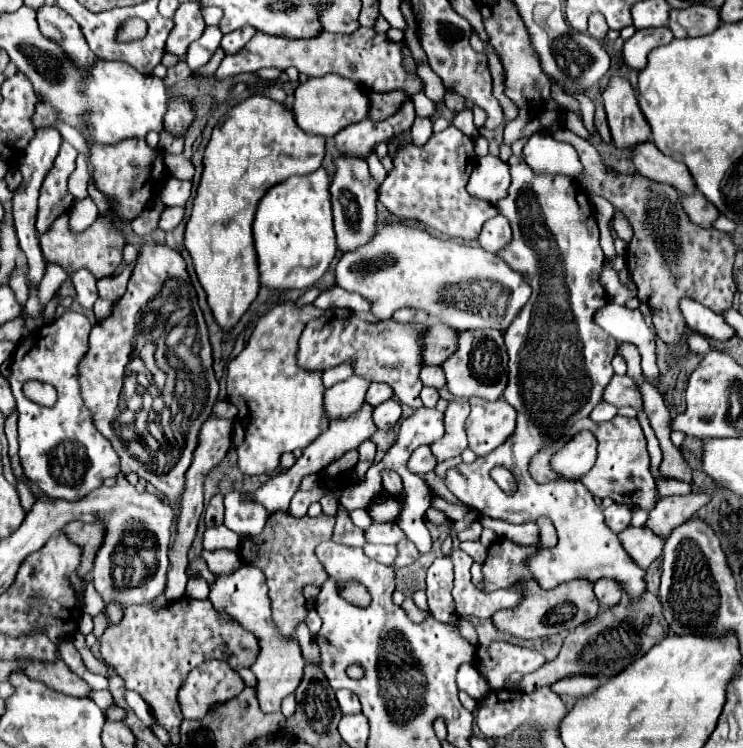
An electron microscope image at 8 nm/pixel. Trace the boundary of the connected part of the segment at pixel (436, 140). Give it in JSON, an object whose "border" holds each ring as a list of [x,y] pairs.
{"border":[[[448,126],[446,130],[432,134],[424,146],[416,146],[412,142],[400,144],[392,158],[394,168],[378,190],[380,202],[400,220],[418,220],[426,228],[438,230],[450,238],[462,238],[466,242],[476,240],[484,222],[494,218],[498,210],[490,202],[470,196],[466,190],[476,162],[476,154],[470,152],[470,144],[470,138],[456,126]]]}

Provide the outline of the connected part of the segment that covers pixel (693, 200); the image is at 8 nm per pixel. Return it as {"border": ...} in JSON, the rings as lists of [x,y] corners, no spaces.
{"border":[[[696,192],[692,196],[682,196],[680,202],[682,202],[684,212],[688,214],[690,222],[694,222],[702,228],[710,228],[712,222],[718,218],[716,206],[712,206],[712,202],[708,202],[700,192]]]}

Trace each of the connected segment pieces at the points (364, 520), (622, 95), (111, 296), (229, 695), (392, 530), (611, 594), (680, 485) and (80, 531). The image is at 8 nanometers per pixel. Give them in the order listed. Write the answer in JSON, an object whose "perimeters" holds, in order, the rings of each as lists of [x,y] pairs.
{"perimeters":[[[[352,510],[352,512],[350,512],[350,518],[352,518],[352,522],[354,522],[358,528],[362,528],[362,530],[366,530],[366,528],[372,524],[372,518],[368,516],[366,510]]],[[[612,78],[602,92],[612,142],[618,148],[634,148],[650,140],[650,124],[638,106],[636,92],[624,78]]],[[[126,266],[124,272],[120,272],[118,276],[104,276],[104,278],[100,278],[98,280],[98,294],[100,294],[100,298],[116,302],[124,294],[124,290],[126,290],[130,272],[132,272],[132,266]]],[[[208,660],[196,666],[184,686],[180,688],[178,702],[186,720],[202,720],[212,706],[236,698],[244,690],[244,682],[226,662]]],[[[374,524],[366,530],[366,540],[372,544],[396,544],[404,538],[404,532],[396,524]]],[[[600,578],[594,582],[594,592],[600,600],[602,606],[614,606],[616,602],[620,602],[624,598],[624,590],[622,584],[612,580],[612,578]]],[[[652,460],[650,464],[650,472],[654,476],[654,482],[656,482],[656,490],[658,490],[658,496],[684,496],[690,492],[690,484],[686,482],[678,482],[678,480],[664,480],[658,472],[658,466],[660,462]]],[[[96,520],[92,524],[86,522],[70,522],[64,528],[64,534],[70,534],[72,542],[76,542],[82,548],[82,564],[80,564],[80,576],[86,576],[92,566],[94,566],[94,558],[98,548],[102,546],[104,540],[104,522]]]]}

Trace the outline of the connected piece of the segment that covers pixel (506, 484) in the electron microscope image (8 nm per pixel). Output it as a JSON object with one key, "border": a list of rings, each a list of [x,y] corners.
{"border":[[[496,466],[492,472],[490,472],[492,480],[506,492],[506,494],[514,494],[516,492],[516,478],[514,478],[510,470],[506,470],[504,466]]]}

